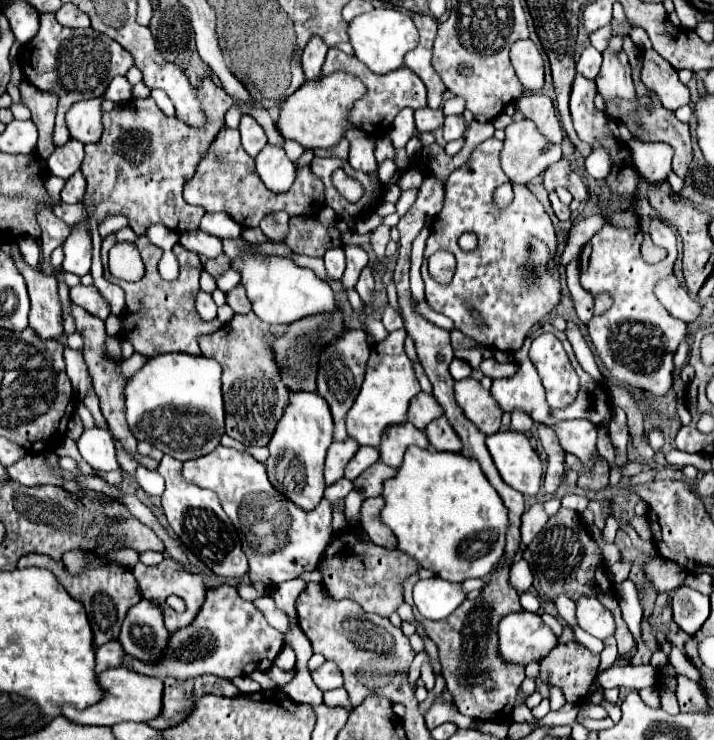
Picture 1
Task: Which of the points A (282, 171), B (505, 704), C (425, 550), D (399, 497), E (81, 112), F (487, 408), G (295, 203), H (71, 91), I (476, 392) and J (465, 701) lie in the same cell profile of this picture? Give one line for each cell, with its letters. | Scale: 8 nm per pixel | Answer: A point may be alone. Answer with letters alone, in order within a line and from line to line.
A
B J
C D
E
F I
G
H

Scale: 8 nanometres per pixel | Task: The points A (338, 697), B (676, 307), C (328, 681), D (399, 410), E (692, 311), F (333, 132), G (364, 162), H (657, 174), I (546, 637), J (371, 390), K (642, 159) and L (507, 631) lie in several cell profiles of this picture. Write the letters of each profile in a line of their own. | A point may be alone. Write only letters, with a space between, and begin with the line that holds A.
A
B E
C
D J
F
G
H K
I L

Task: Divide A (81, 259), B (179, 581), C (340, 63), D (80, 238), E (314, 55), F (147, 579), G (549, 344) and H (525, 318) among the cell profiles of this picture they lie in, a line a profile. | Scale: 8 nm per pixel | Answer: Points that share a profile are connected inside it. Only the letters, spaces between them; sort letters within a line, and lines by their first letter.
A D
B F
C
E
G
H

